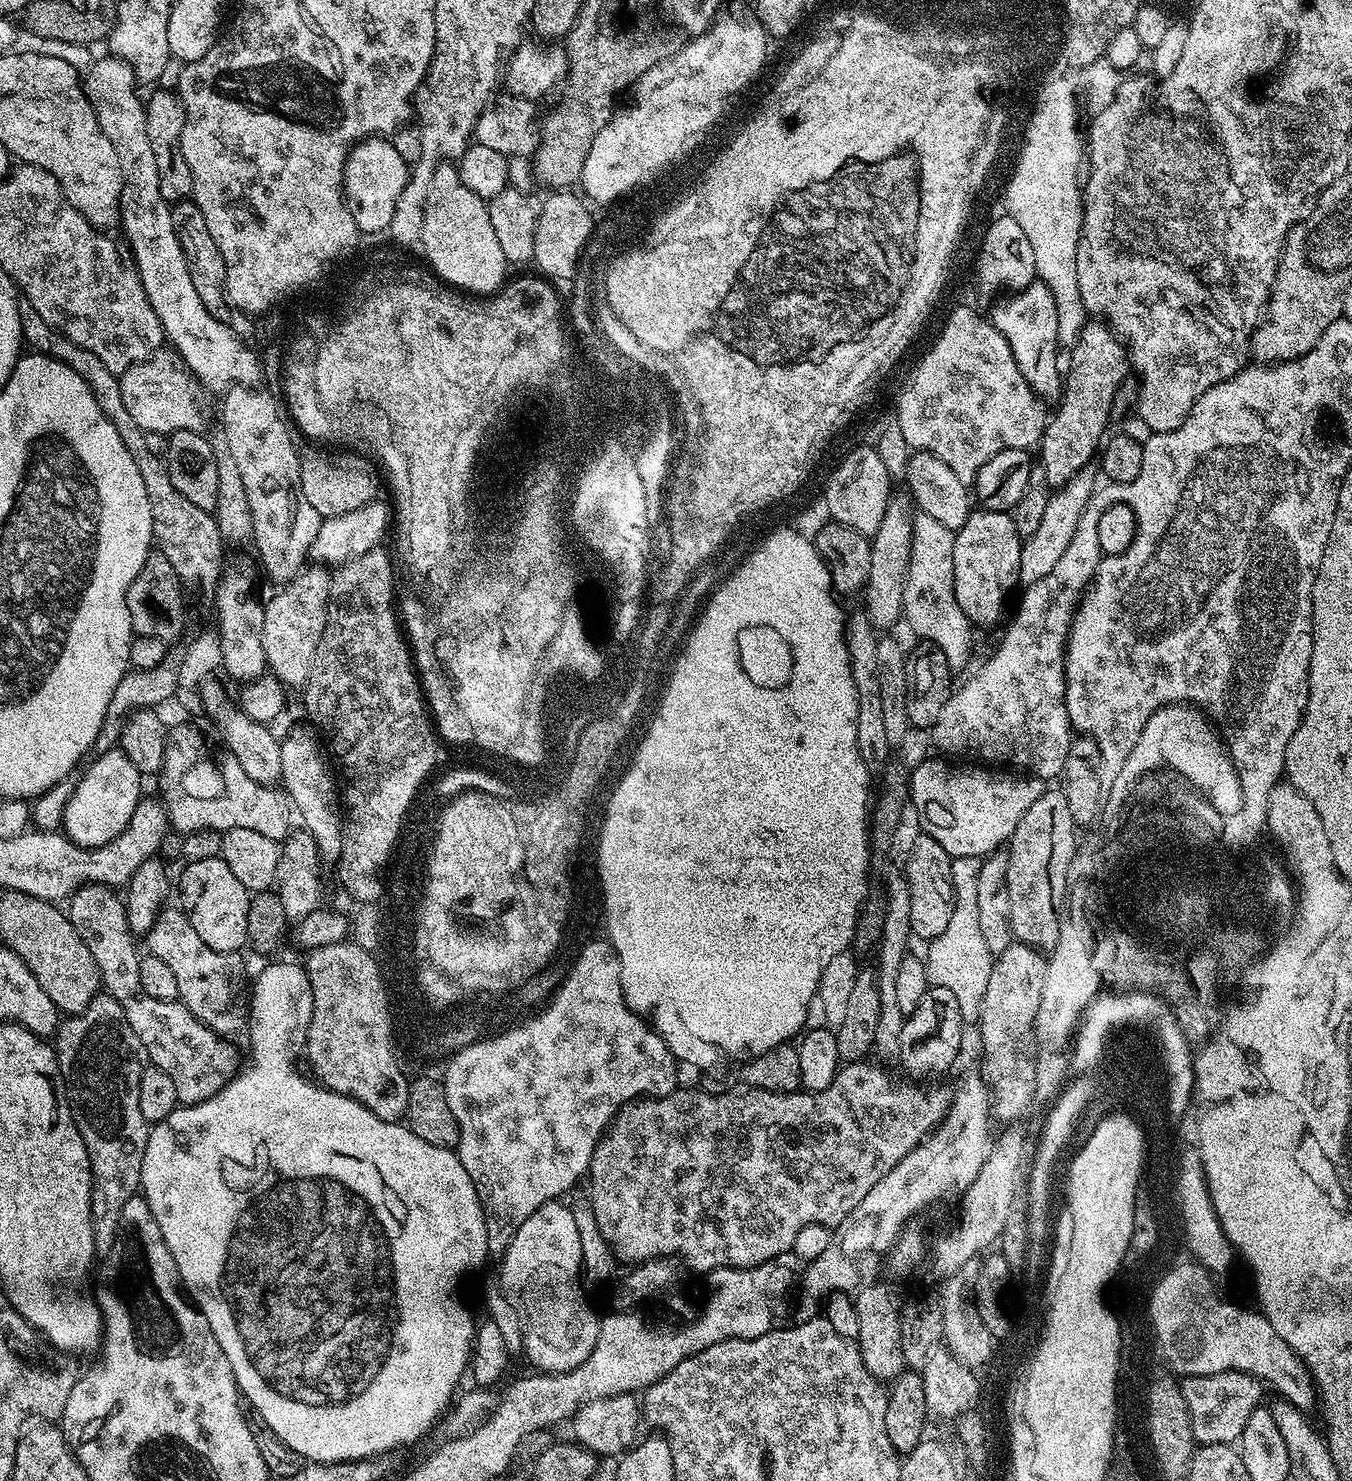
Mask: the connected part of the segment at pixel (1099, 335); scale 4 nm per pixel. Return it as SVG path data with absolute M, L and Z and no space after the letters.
M1089 319L1075 344L1071 345L1070 352L1072 357L1066 360L1066 375L1062 380L1062 395L1055 405L1056 413L1053 416L1051 413L1045 423L1038 445L1039 467L1046 470L1052 486L1065 484L1070 477L1093 463L1092 455L1097 455L1106 436L1104 431L1108 428L1116 391L1130 376L1128 349L1103 319Z

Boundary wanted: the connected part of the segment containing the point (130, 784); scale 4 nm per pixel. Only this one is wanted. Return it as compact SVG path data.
M119 747L99 753L95 758L97 760L85 770L84 777L76 780L74 794L70 802L66 802L62 825L64 835L83 848L100 848L106 842L118 838L122 830L126 830L142 799L141 774Z

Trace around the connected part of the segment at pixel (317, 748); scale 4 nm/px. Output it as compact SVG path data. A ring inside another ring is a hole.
M309 723L292 727L281 739L282 776L281 781L295 811L302 814L301 822L307 830L323 860L339 861L343 837L344 814L338 791L338 782L325 754L321 739Z

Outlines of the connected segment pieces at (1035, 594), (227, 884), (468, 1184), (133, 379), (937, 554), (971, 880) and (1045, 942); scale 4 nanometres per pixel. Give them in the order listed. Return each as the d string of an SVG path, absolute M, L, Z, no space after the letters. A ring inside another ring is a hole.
M1100 486L1093 492L1082 518L1078 518L1078 530L1074 530L1074 538L1070 538L1070 546L1066 546L1061 560L1050 570L1050 574L1046 574L1046 578L1038 578L1038 582L1023 589L1024 597L1012 621L1011 616L1007 621L1008 629L996 653L961 688L959 685L953 691L942 714L938 714L938 722L932 725L930 731L939 751L941 748L952 756L969 756L972 759L969 761L987 762L992 766L1012 763L1014 767L1021 768L1016 770L1036 778L1059 777L1063 773L1074 739L1064 701L1064 649L1068 646L1068 631L1072 628L1076 605L1092 583L1102 559L1098 546L1098 518L1102 518L1102 513L1110 506L1121 503L1123 501L1114 494L1111 486Z
M220 856L206 858L203 862L187 861L180 876L180 900L182 910L190 918L190 926L198 930L202 942L210 950L219 952L241 951L248 944L247 914L250 909L251 895L238 878L234 878L230 866Z
M272 964L269 968L264 968L260 972L260 977L256 980L256 985L252 988L252 998L250 997L250 1011L247 1013L246 1033L252 1039L252 1065L245 1067L243 1071L236 1075L225 1088L218 1094L214 1094L208 1100L203 1100L200 1104L185 1104L177 1106L170 1115L162 1118L156 1124L151 1125L148 1141L146 1142L146 1154L142 1158L142 1178L140 1186L145 1202L154 1210L154 1219L158 1222L158 1227L162 1229L162 1238L178 1266L181 1285L186 1289L187 1295L193 1304L200 1309L202 1314L206 1314L206 1322L210 1322L210 1330L214 1330L214 1338L218 1338L218 1346L230 1358L230 1366L234 1370L236 1384L240 1387L240 1395L245 1401L252 1403L252 1408L261 1416L263 1427L268 1428L286 1446L304 1457L305 1461L318 1464L341 1464L347 1460L366 1460L373 1456L381 1454L395 1453L395 1448L400 1448L403 1444L412 1444L419 1436L424 1436L432 1428L432 1423L445 1412L453 1403L454 1395L452 1391L456 1388L456 1383L460 1379L465 1379L466 1369L470 1364L470 1353L472 1351L472 1341L474 1339L473 1329L468 1329L468 1308L464 1305L464 1279L479 1266L483 1260L489 1259L488 1239L484 1229L484 1217L480 1206L480 1199L476 1193L476 1188L472 1185L470 1174L462 1166L459 1155L453 1149L439 1148L430 1146L418 1138L403 1123L397 1122L391 1124L382 1118L378 1118L366 1106L362 1106L357 1100L350 1096L340 1096L336 1092L329 1092L327 1088L319 1083L307 1080L304 1076L296 1073L296 1064L292 1059L296 1056L296 1047L303 1045L308 1039L308 1027L310 1026L310 1014L312 1013L312 991L308 981L308 973L299 964Z
M156 350L151 356L146 357L142 362L130 366L130 370L119 373L120 389L122 390L122 402L126 402L126 411L130 413L130 418L138 422L138 426L145 434L152 432L164 432L171 434L178 430L200 430L204 424L204 408L200 405L201 385L193 376L187 365L181 360L180 355L175 350Z
M923 514L912 517L910 566L906 574L906 590L902 590L903 623L921 641L938 646L946 654L949 669L964 668L972 656L973 625L969 624L954 594L954 532Z
M959 856L953 859L951 880L955 890L954 910L951 911L946 930L942 930L942 934L927 943L924 953L929 981L937 988L951 990L954 998L958 998L958 1006L964 1011L965 1017L972 1022L980 1019L983 995L986 994L994 963L994 954L986 946L982 930L979 929L977 880L982 864L983 859L978 856Z
M1045 790L1022 814L1022 822L1014 830L1010 843L1007 845L1008 869L1006 870L1006 886L1010 890L1010 922L1012 935L1019 943L1028 944L1039 950L1051 950L1058 942L1059 928L1062 919L1060 907L1064 904L1064 894L1070 889L1066 869L1069 856L1073 856L1077 845L1078 826L1070 818L1070 806L1066 802L1063 791Z

